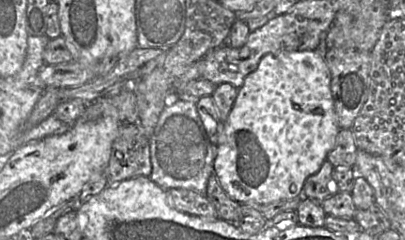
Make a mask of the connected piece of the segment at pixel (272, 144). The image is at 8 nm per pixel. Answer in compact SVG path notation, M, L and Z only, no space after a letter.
M317 50L278 52L266 54L261 58L257 68L246 76L242 86L238 89L237 97L231 112L224 123L224 130L218 140L216 146L216 156L214 159L214 173L219 180L224 191L239 203L256 202L261 205L269 204L278 200L292 199L299 197L301 200L305 198L303 187L306 179L318 172L327 159L328 153L336 144L337 135L340 126L334 108L334 100L331 92L331 73L324 59L323 54Z

